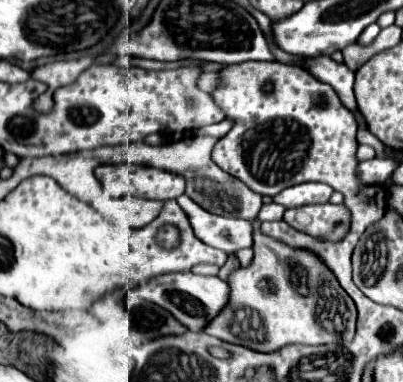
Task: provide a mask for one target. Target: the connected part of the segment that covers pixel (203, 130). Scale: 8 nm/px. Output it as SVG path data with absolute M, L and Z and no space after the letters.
M224 119L222 123L212 123L212 125L200 127L200 129L198 129L198 131L194 131L194 133L196 133L196 135L210 135L210 137L220 139L220 137L224 137L224 135L230 131L230 127L232 127L232 121Z

